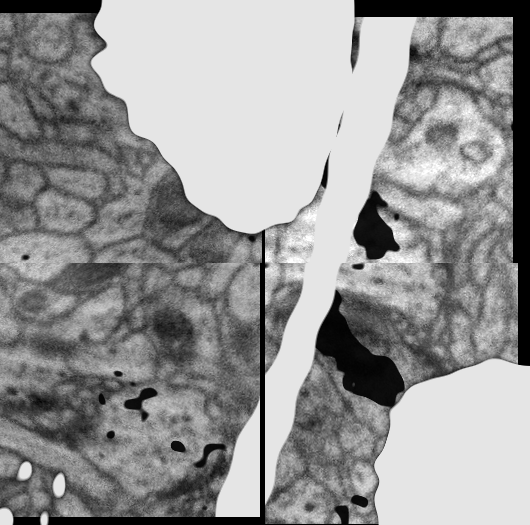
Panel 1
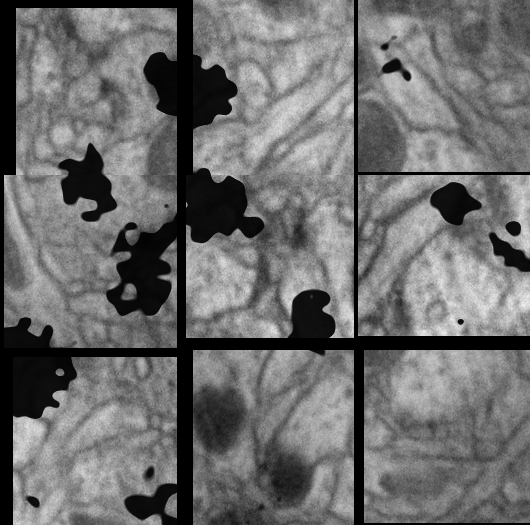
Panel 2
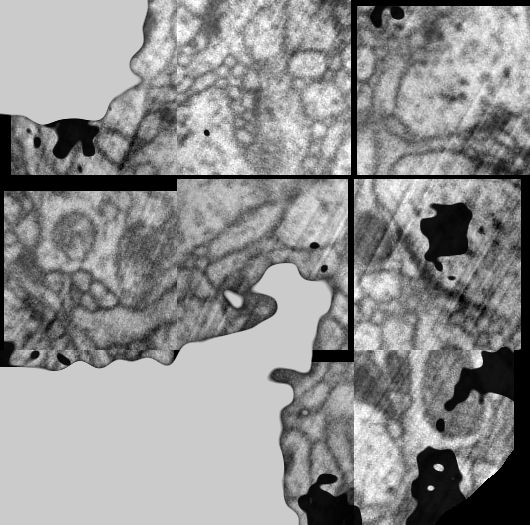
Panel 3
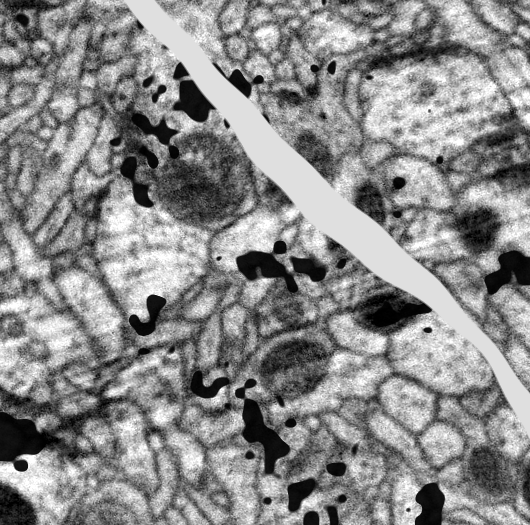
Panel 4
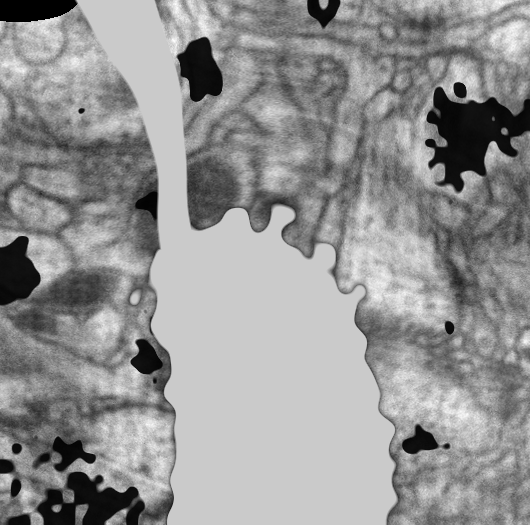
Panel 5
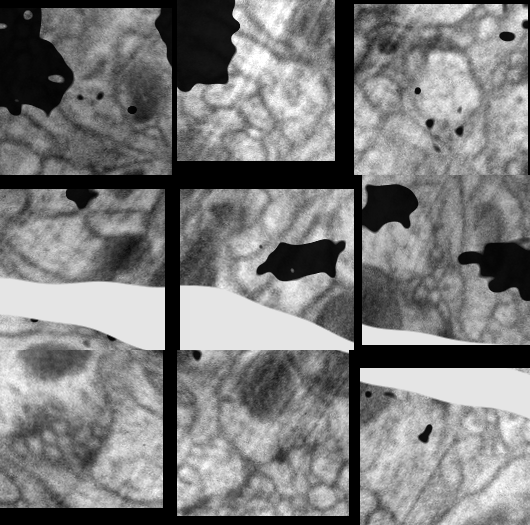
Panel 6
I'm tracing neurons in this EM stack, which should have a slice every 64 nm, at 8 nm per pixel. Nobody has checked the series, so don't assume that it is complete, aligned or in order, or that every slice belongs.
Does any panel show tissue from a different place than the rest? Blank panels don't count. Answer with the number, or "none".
none

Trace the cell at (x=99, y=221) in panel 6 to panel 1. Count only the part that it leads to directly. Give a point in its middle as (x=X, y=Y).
(x=134, y=252)

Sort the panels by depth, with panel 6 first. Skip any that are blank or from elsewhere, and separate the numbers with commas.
6, 2, 4, 1, 5, 3

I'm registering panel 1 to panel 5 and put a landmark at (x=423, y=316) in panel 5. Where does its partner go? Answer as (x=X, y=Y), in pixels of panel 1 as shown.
(x=408, y=315)

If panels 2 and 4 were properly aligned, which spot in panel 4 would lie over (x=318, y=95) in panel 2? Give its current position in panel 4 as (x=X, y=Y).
(x=197, y=488)

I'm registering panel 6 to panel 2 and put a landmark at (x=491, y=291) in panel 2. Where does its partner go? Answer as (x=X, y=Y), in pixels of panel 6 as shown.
(x=140, y=417)

